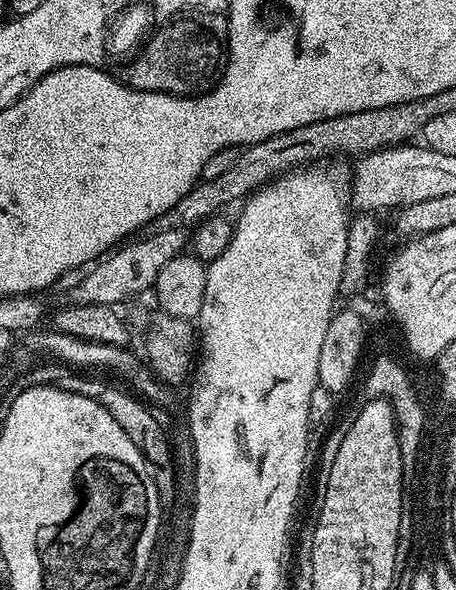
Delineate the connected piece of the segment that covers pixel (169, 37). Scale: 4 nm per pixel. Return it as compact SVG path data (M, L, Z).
M201 12L200 16L194 18L182 18L182 22L174 22L163 28L157 36L151 37L150 46L146 50L142 50L142 54L138 57L138 62L131 63L126 70L118 73L118 79L128 88L134 90L142 90L143 92L165 92L171 96L203 96L206 92L211 92L216 86L216 81L224 75L224 66L228 62L228 21L223 15L214 12Z

